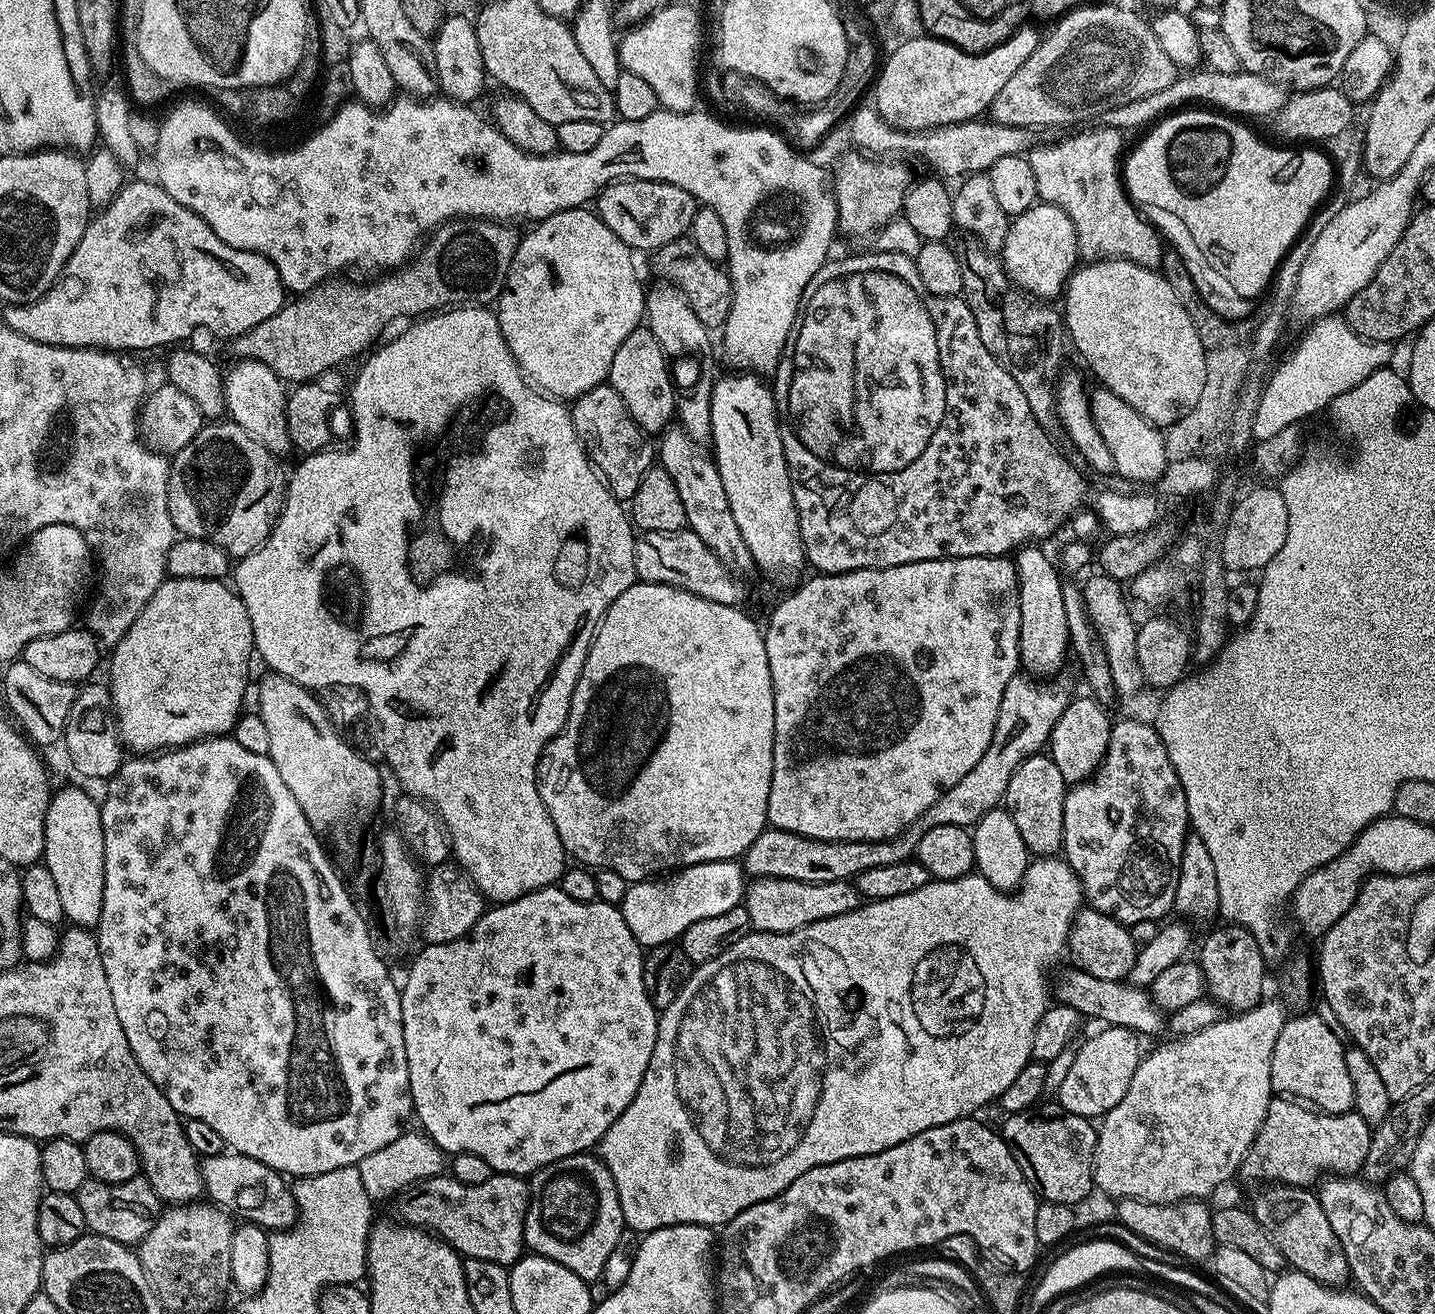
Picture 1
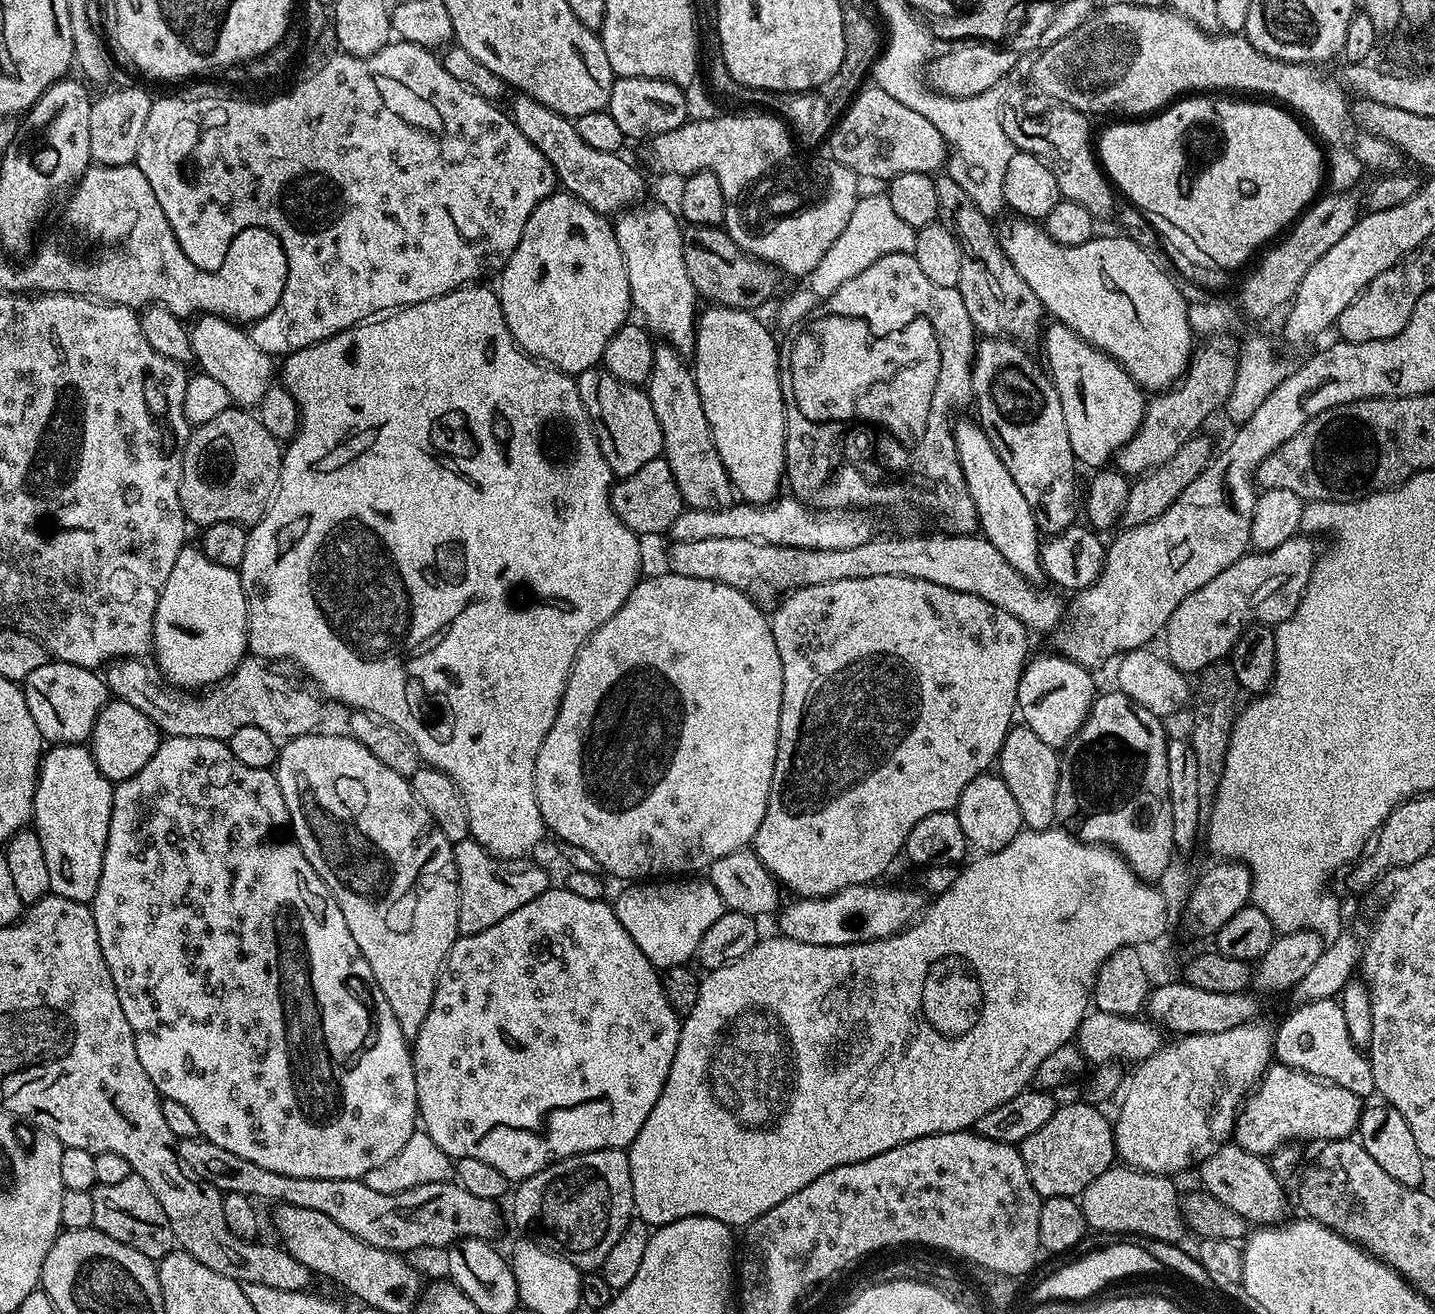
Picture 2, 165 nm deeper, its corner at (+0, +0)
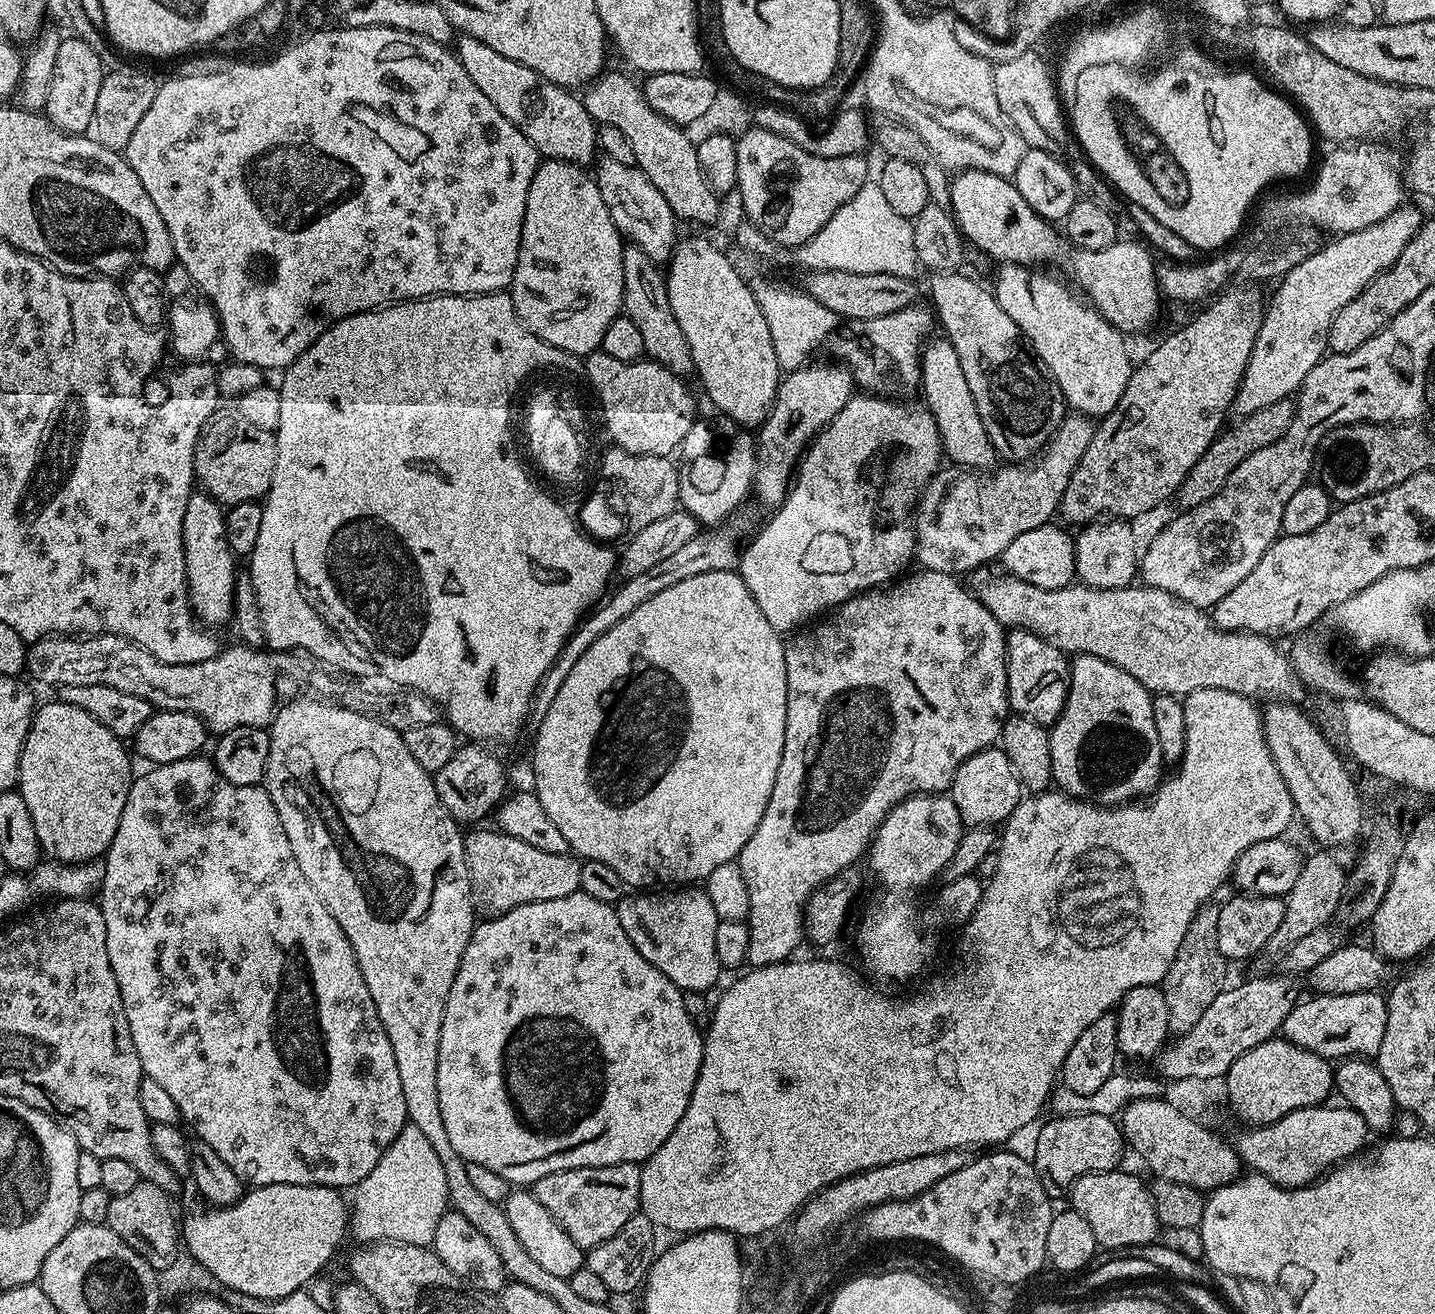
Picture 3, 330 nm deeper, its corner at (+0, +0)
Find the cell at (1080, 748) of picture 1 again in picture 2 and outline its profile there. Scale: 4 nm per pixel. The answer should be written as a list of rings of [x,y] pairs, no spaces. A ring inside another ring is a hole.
[[[1051,654],[1052,656],[1040,656],[1029,659],[1024,665],[1024,673],[1020,675],[1020,685],[1016,691],[1016,706],[1018,716],[1023,727],[1034,730],[1034,734],[1038,734],[1038,738],[1042,738],[1042,742],[1046,742],[1046,746],[1062,750],[1074,738],[1074,734],[1080,732],[1080,727],[1086,722],[1088,711],[1092,708],[1092,701],[1098,695],[1098,687],[1092,681],[1093,673],[1089,669],[1075,664],[1072,660],[1066,659],[1059,654]]]

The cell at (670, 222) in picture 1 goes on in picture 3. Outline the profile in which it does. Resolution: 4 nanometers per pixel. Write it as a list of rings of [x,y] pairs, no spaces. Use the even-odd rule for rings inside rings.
[[[461,35],[455,41],[454,55],[466,74],[470,74],[470,82],[474,82],[474,86],[478,86],[478,90],[482,90],[494,106],[498,106],[499,112],[518,126],[518,130],[522,130],[541,157],[581,166],[591,165],[597,159],[598,125],[579,95],[567,88],[559,88],[549,80],[541,80],[538,73],[530,70],[530,66],[522,66],[522,62],[506,58],[498,54],[498,50],[490,50],[490,46],[478,42],[478,38]]]

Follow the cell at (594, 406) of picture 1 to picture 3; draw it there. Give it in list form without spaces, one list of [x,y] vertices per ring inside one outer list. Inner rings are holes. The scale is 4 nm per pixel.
[[[602,351],[583,357],[584,375],[591,391],[600,399],[604,428],[611,443],[630,454],[671,457],[684,443],[690,426],[698,419],[696,400],[677,373],[655,360],[641,358],[618,362]]]

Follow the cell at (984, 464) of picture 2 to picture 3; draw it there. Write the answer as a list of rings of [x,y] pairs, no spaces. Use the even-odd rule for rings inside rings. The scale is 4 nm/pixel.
[[[946,338],[939,339],[933,339],[923,349],[918,380],[920,384],[924,383],[923,403],[932,413],[940,431],[943,455],[947,459],[949,456],[953,465],[969,470],[991,469],[998,460],[996,447],[986,434],[986,426],[982,426],[978,406],[974,406],[974,394],[970,394],[966,374],[962,374],[962,362],[958,362],[958,350],[954,350],[954,346]]]

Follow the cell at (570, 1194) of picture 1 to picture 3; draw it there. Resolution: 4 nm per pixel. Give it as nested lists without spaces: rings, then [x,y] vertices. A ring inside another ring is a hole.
[[[638,1164],[571,1168],[538,1178],[530,1191],[555,1218],[558,1226],[570,1234],[573,1242],[587,1250],[618,1234],[618,1230],[640,1212],[640,1170]]]

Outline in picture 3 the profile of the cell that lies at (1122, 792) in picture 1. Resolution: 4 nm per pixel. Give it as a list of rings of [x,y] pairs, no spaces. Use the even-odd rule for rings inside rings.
[[[1073,655],[1068,674],[1068,697],[1062,714],[1048,733],[1052,784],[1076,800],[1086,800],[1097,806],[1114,808],[1139,801],[1155,792],[1162,779],[1160,767],[1166,764],[1154,726],[1153,693],[1138,678],[1126,674],[1118,666],[1093,656]]]

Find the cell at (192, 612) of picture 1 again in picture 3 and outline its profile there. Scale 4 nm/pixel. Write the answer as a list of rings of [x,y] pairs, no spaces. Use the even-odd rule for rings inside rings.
[[[203,490],[193,491],[192,497],[186,502],[182,538],[188,579],[188,600],[192,603],[192,611],[197,621],[208,626],[224,624],[227,620],[229,623],[234,616],[232,599],[238,575],[238,560],[226,542],[224,513],[225,509]]]

